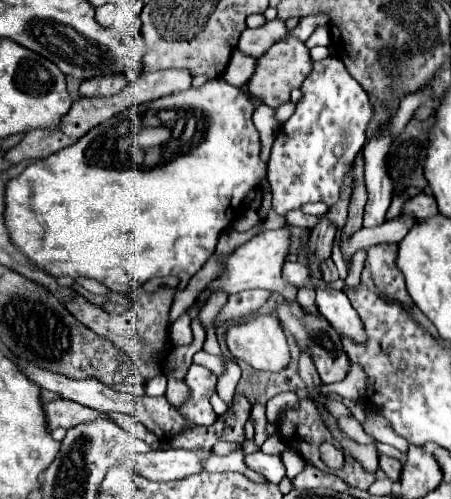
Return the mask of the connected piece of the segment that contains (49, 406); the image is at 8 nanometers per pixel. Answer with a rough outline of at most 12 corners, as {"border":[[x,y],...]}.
{"border":[[55,398],[43,402],[49,432],[107,416]]}

